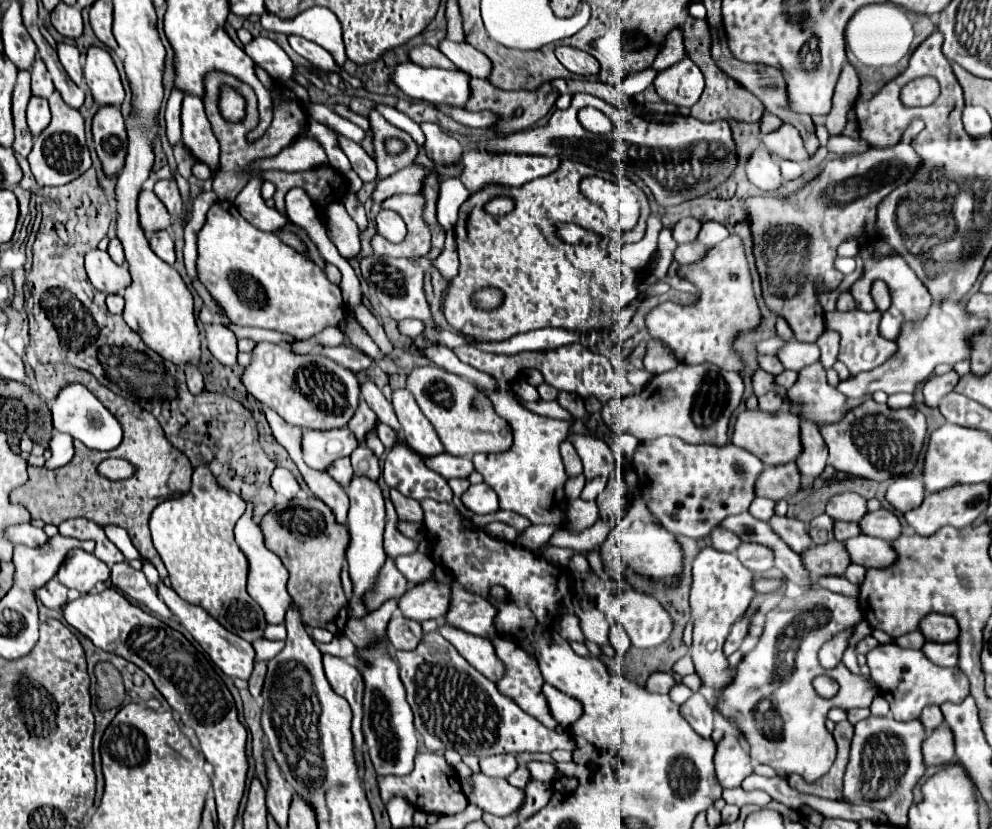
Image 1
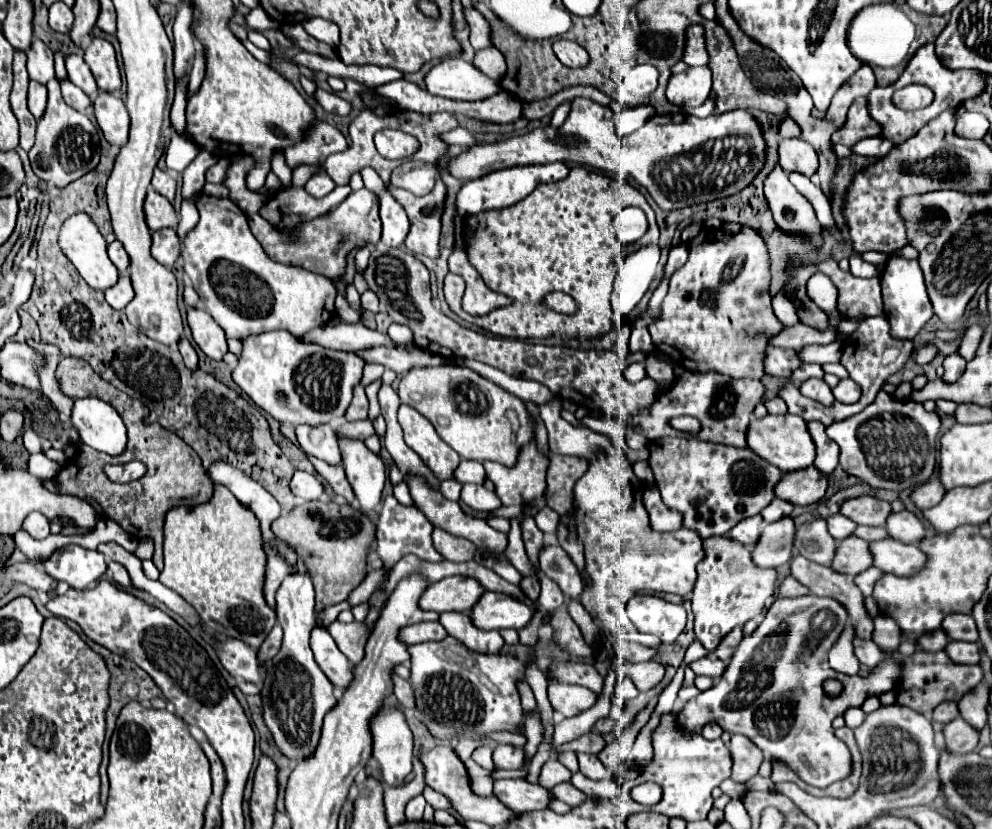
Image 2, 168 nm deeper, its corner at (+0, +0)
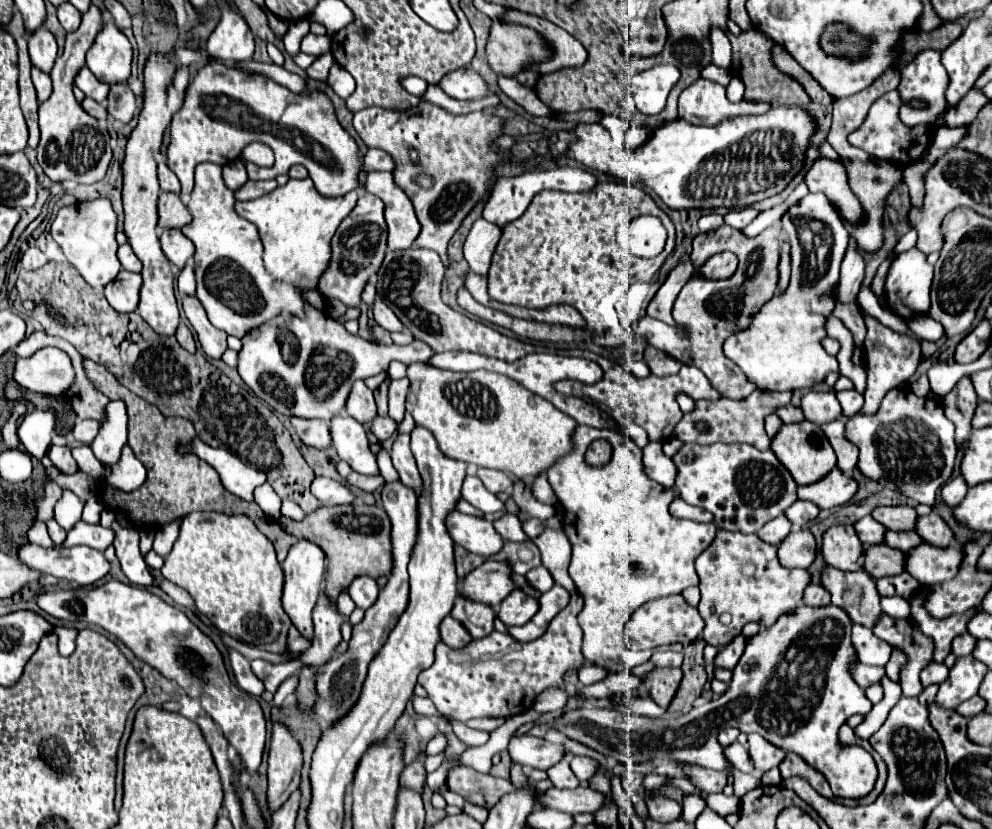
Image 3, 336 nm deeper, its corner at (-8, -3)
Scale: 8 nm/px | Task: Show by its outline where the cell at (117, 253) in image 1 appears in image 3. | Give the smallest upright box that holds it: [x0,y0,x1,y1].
[118,243,142,273]

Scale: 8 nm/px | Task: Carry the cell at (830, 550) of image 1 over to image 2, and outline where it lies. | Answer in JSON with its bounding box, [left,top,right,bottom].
[832,538,872,576]

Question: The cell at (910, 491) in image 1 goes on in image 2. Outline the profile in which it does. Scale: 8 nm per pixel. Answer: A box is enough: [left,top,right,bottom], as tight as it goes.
[910,476,946,510]

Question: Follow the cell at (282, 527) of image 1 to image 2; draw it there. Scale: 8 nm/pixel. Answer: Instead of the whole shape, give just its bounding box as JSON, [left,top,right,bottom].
[272,502,376,612]

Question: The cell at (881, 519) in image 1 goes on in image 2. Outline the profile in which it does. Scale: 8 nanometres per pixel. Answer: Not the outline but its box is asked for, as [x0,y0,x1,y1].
[886,510,926,544]

